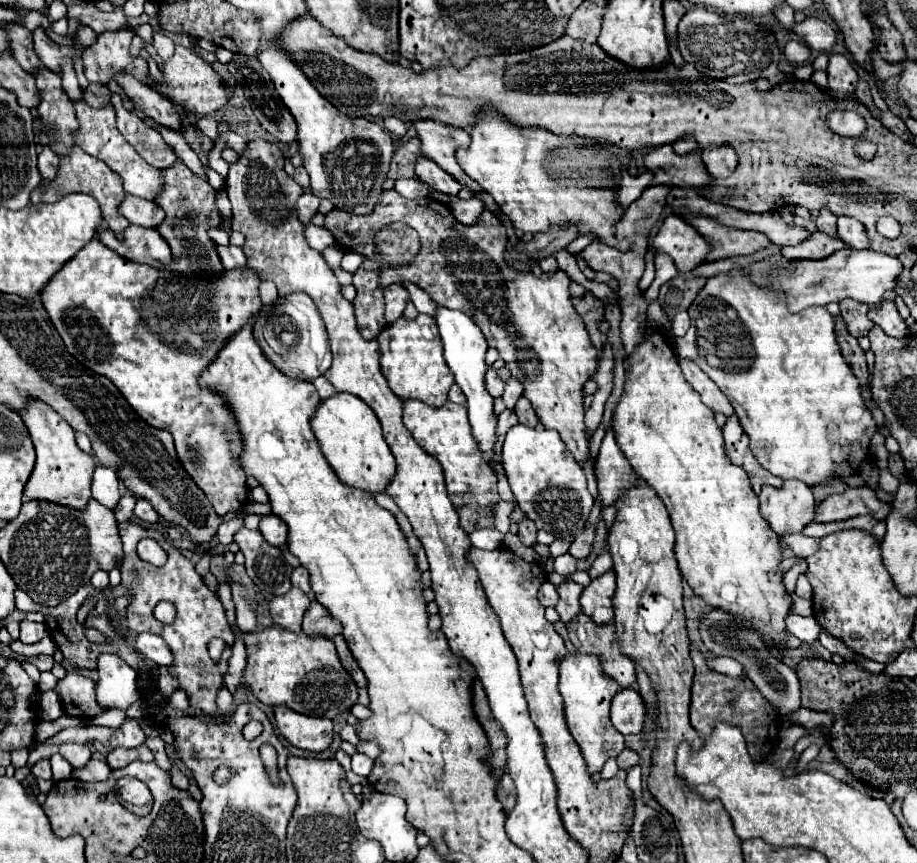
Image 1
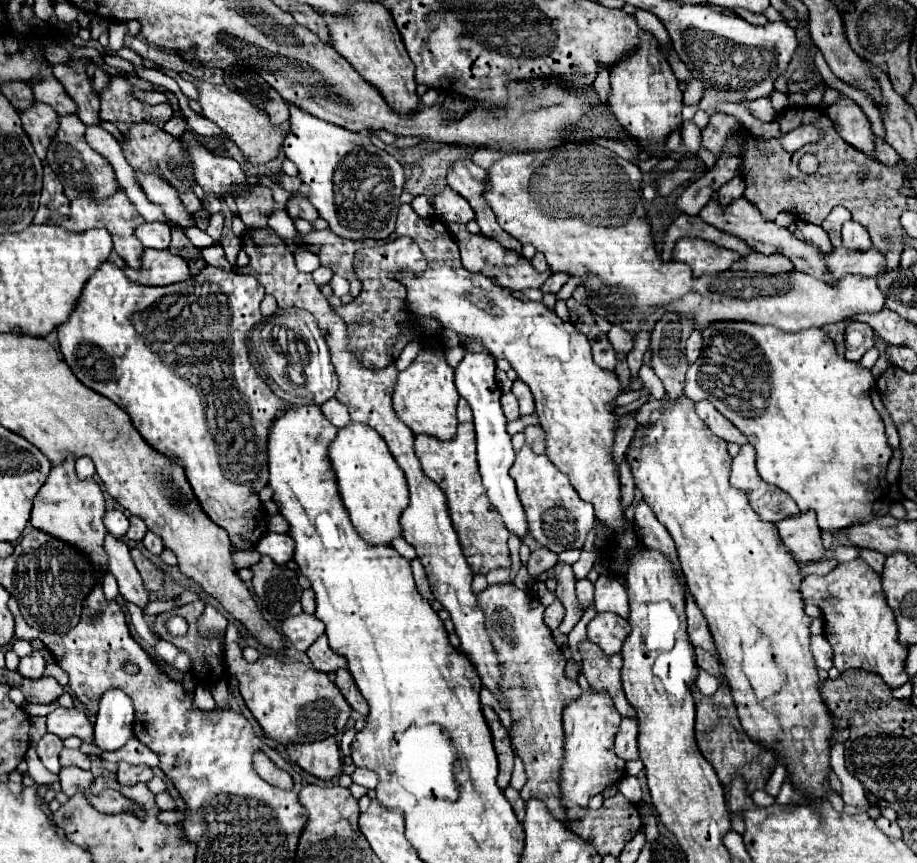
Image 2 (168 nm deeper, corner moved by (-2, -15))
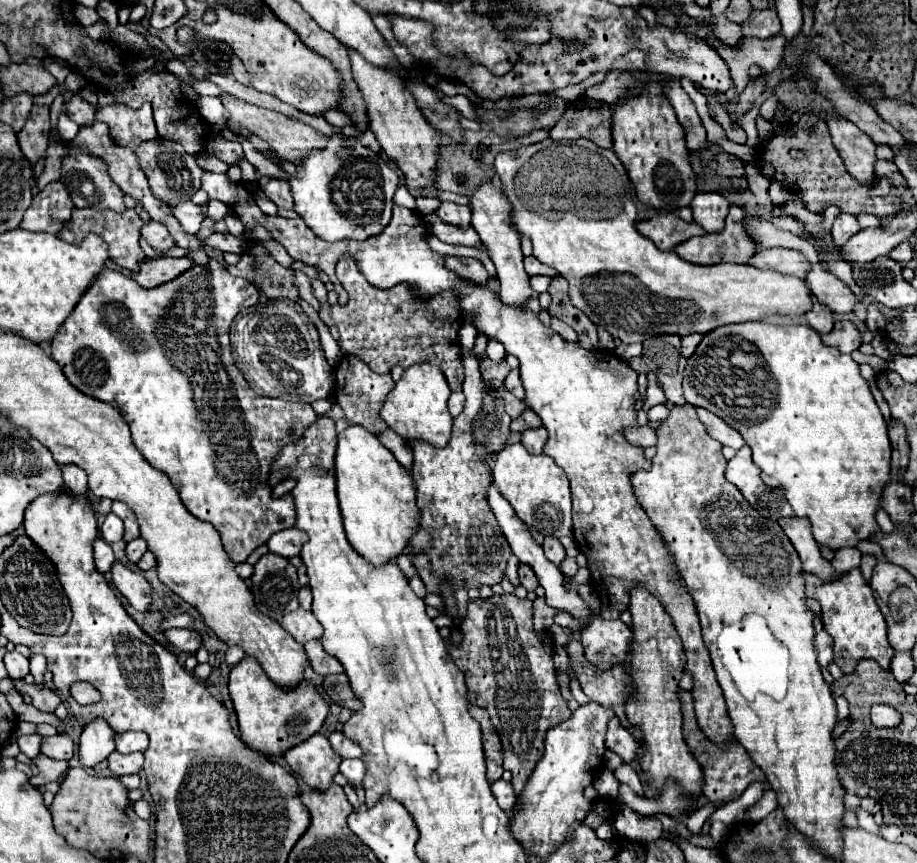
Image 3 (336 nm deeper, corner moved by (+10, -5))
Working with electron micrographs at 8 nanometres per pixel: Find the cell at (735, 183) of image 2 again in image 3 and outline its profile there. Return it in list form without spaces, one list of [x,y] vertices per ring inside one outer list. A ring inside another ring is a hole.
[[[698,192],[692,200],[694,220],[704,226],[706,232],[720,232],[724,228],[724,220],[728,214],[728,198],[720,192]]]

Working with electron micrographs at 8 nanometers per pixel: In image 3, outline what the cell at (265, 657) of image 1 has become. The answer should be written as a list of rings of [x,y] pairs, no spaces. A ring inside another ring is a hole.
[[[246,656],[236,666],[232,666],[230,696],[238,716],[242,740],[264,756],[282,756],[282,752],[286,752],[288,748],[316,734],[322,728],[330,708],[330,704],[322,698],[312,682],[302,680],[292,690],[280,688],[266,676],[260,662],[252,656]]]

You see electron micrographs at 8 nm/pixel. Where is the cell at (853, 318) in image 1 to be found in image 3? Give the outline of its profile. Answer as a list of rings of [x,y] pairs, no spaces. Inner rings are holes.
[[[846,320],[846,322],[836,322],[834,330],[822,336],[822,342],[826,346],[838,348],[842,354],[852,354],[860,346],[862,334],[860,334],[860,330],[856,328],[854,322]]]

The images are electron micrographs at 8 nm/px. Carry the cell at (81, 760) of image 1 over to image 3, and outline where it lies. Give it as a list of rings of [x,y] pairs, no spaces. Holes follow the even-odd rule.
[[[56,734],[50,738],[44,738],[42,742],[42,754],[56,760],[70,760],[74,756],[74,744],[68,734]]]

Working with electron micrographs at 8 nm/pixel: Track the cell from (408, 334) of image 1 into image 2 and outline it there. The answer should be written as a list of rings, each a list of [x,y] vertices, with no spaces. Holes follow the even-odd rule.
[[[420,350],[418,358],[410,364],[408,370],[398,374],[398,384],[394,392],[394,412],[398,418],[412,430],[414,436],[426,434],[440,440],[452,440],[456,436],[456,404],[460,394],[454,386],[454,370],[448,366],[442,350]]]

